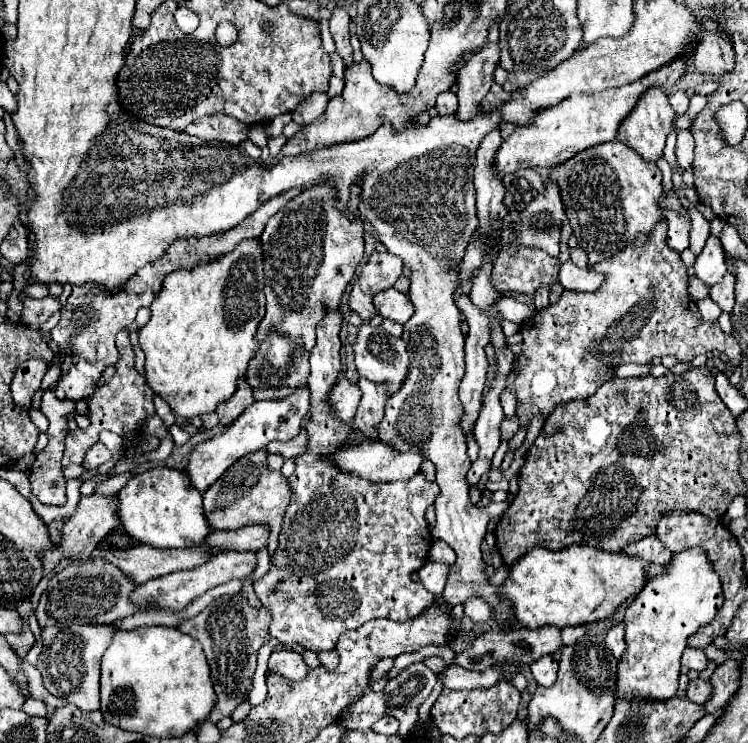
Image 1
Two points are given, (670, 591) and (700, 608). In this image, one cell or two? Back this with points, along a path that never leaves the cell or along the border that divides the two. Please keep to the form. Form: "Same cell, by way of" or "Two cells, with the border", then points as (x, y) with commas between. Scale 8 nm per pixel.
Same cell, by way of (685, 598)

